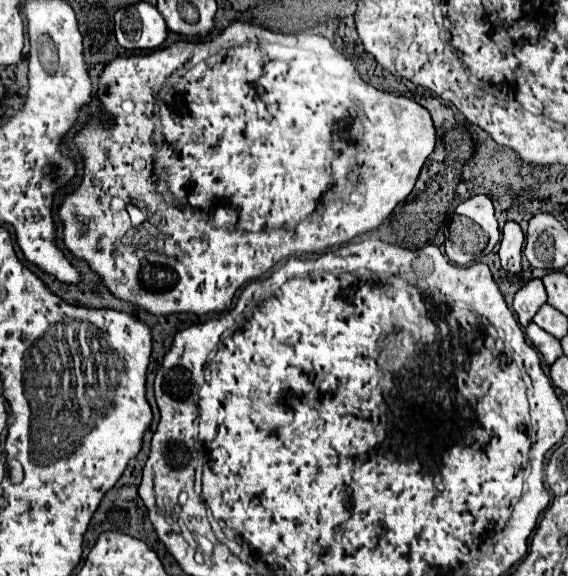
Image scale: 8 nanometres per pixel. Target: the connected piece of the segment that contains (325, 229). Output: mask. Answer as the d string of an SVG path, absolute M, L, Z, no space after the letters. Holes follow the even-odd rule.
M255 26L255 38L259 38L259 40L247 40L247 42L243 42L243 44L233 44L233 46L227 48L227 50L219 50L219 40L221 40L221 38L217 38L217 40L209 40L209 44L207 44L205 48L203 48L203 42L197 42L197 44L193 44L193 42L177 42L177 44L173 44L173 46L169 46L169 48L155 50L155 52L149 52L149 54L129 56L129 58L117 58L117 60L113 60L111 64L105 66L105 70L103 70L103 74L101 74L101 88L99 88L99 100L101 100L101 104L103 104L103 114L111 118L111 126L109 126L111 130L105 132L105 130L107 130L105 120L99 118L99 116L95 116L95 118L89 118L87 128L83 128L83 130L75 136L75 140L71 142L71 146L73 146L77 152L81 152L81 156L83 156L83 172L85 172L85 176L83 176L82 182L78 187L72 189L70 193L63 197L63 204L61 204L61 208L59 208L59 218L61 218L61 224L63 224L63 242L65 242L65 246L73 252L73 256L77 256L77 258L89 262L89 266L103 278L105 286L107 286L117 298L121 298L121 300L129 300L129 302L133 302L135 306L149 310L151 314L165 316L165 314L175 314L175 312L193 312L193 314L225 312L225 310L231 308L231 304L233 304L233 296L235 296L235 292L237 292L243 284L247 284L247 282L251 282L251 280L263 276L263 274L267 274L277 262L281 262L281 260L285 260L285 258L291 258L291 256L295 256L295 254L301 256L301 254L317 252L317 250L325 250L325 248L331 248L331 246L339 246L339 244L345 244L345 242L353 240L357 234L375 230L375 228L377 228L377 226L379 226L379 224L393 212L393 208L395 208L399 202L403 202L403 200L411 194L411 190L413 190L413 186L415 186L415 180L417 180L417 176L419 176L419 172L421 172L421 168L423 168L427 156L433 152L433 146L435 146L435 128L433 128L431 114L429 114L423 106L419 106L417 102L413 102L413 100L409 100L409 98L405 98L405 96L387 94L387 92L381 92L381 90L369 86L367 82L363 82L363 80L359 78L359 74L355 72L353 64L351 64L351 62L349 62L337 48L333 48L333 44L331 44L327 38L323 38L323 36L313 36L313 34L295 34L295 36L291 36L291 34L289 34L289 36L277 34L277 36L275 36L275 34L267 32L265 28L257 28L257 26ZM153 138L155 138L155 140L165 138L162 143L158 144L157 153L155 153L154 159L156 157L157 160L161 158L161 164L165 164L167 188L169 188L171 196L175 196L177 204L175 204L175 200L165 202L165 200L161 198L161 194L157 192L157 184L155 184L157 176L153 174L153 158L151 158L151 154L153 154L153 144L155 144ZM137 194L139 194L139 196L143 194L145 198L157 198L157 200L153 200L151 204L149 204L149 202L143 204L143 210L141 210L141 216L143 216L143 218L135 224L133 218L131 218L131 214L129 214L129 210L127 210L127 208L123 208L123 210L113 210L113 208L111 208L111 200L113 200L113 198L121 198L125 204L135 204L133 200L135 200ZM126 232L139 232L141 238L143 238L143 242L153 242L153 244L149 244L149 248L147 248L147 246L143 246L143 242L139 242L139 246L137 246L135 240L131 242L131 240L128 240L125 237Z

